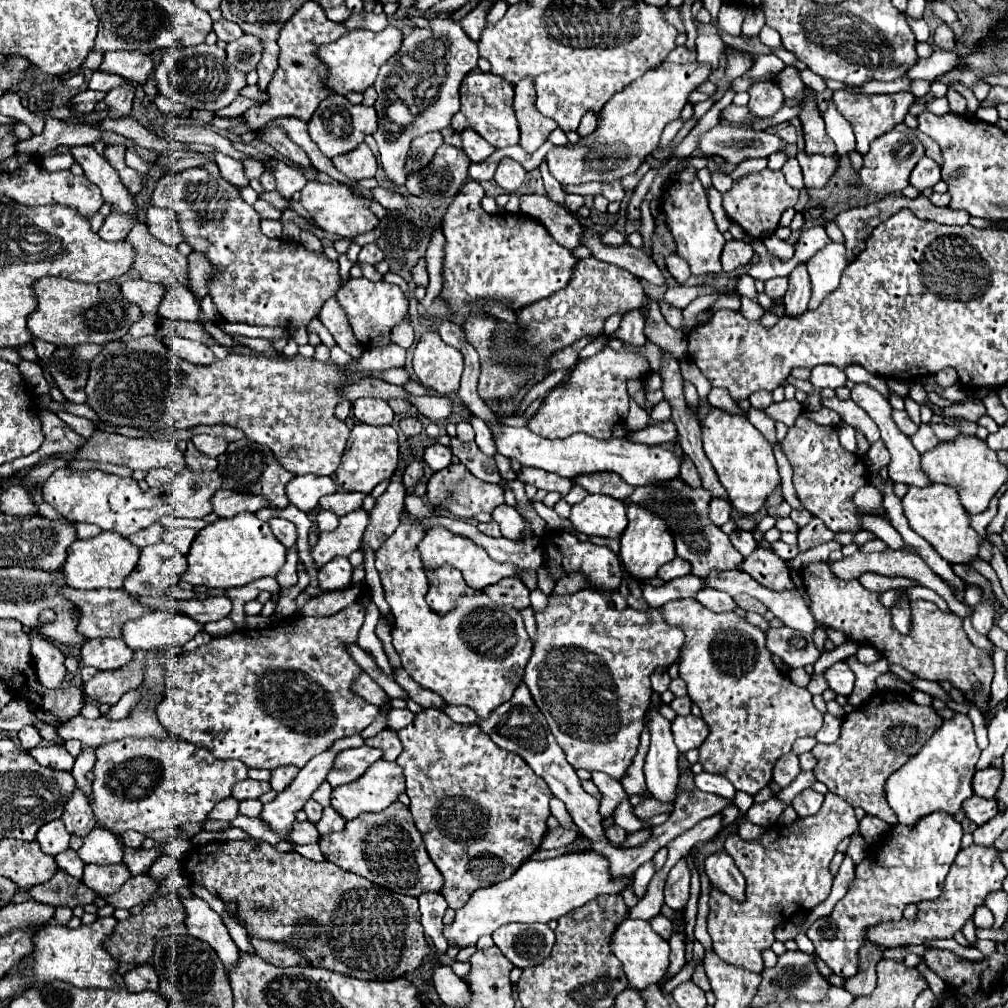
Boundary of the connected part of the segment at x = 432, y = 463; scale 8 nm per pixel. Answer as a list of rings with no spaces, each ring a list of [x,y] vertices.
[[[431,444],[425,448],[425,454],[423,454],[423,460],[425,464],[431,468],[431,470],[443,470],[445,466],[451,464],[451,450],[447,446],[441,446],[441,444]]]

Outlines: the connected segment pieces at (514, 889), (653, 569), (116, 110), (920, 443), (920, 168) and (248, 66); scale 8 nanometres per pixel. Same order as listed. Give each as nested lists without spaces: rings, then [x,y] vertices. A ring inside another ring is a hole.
[[[595,850],[563,854],[541,862],[527,860],[509,880],[477,890],[469,898],[469,902],[455,912],[453,924],[443,928],[443,934],[449,942],[455,942],[459,948],[465,948],[475,944],[477,938],[493,934],[493,930],[497,930],[503,924],[547,924],[551,920],[559,920],[563,914],[587,904],[589,900],[601,894],[621,894],[621,890],[625,890],[631,884],[633,876],[613,878],[609,874],[609,860],[605,860],[605,856],[597,854]]]
[[[633,504],[627,506],[627,518],[629,526],[621,536],[619,558],[623,560],[625,570],[637,580],[655,578],[657,570],[675,558],[675,546],[673,546],[673,536],[669,534],[669,526],[665,526],[665,522],[657,518],[657,514],[649,514],[649,510],[645,510],[643,506],[633,506]]]
[[[133,82],[123,84],[123,86],[117,86],[117,88],[113,88],[113,90],[103,98],[103,102],[105,102],[107,110],[109,110],[107,118],[119,120],[119,118],[125,118],[125,116],[131,114],[133,94],[135,94],[135,90],[133,90],[131,84],[133,84]]]
[[[921,424],[921,426],[919,426],[919,432],[911,438],[911,442],[913,442],[913,446],[915,446],[921,454],[933,450],[933,448],[939,444],[939,440],[937,440],[937,436],[933,434],[933,428],[931,428],[929,424]]]
[[[923,156],[923,158],[919,160],[919,164],[913,168],[909,184],[911,184],[917,192],[923,192],[925,188],[933,188],[939,180],[941,180],[941,168],[939,168],[931,158]]]
[[[243,34],[239,40],[227,44],[227,60],[241,72],[251,72],[261,60],[261,40],[253,34]]]

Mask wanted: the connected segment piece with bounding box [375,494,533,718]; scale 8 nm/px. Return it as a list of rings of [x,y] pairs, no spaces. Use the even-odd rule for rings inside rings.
[[[413,494],[405,498],[405,510],[409,516],[401,520],[399,528],[375,552],[377,558],[375,566],[381,576],[385,600],[389,602],[391,614],[395,616],[393,646],[401,658],[403,668],[417,684],[437,692],[447,704],[469,706],[479,718],[487,718],[497,706],[505,704],[513,696],[515,688],[523,682],[523,672],[533,648],[531,638],[525,632],[521,614],[513,606],[499,606],[493,600],[489,600],[483,592],[477,592],[471,598],[469,596],[459,598],[457,606],[449,610],[449,614],[445,616],[439,616],[429,608],[429,604],[425,602],[427,578],[425,578],[425,570],[421,568],[421,554],[417,554],[417,542],[421,542],[421,538],[427,532],[421,520],[435,516],[435,512],[429,506],[425,506],[419,496]]]

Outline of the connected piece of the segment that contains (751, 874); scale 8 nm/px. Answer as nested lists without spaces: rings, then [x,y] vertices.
[[[829,792],[817,814],[809,818],[797,818],[789,826],[775,824],[753,842],[743,840],[737,830],[729,832],[725,838],[725,850],[733,854],[737,868],[747,880],[747,888],[745,902],[731,902],[731,898],[721,894],[717,886],[709,888],[707,932],[713,940],[713,950],[733,966],[761,972],[761,952],[771,948],[775,942],[773,930],[793,914],[811,910],[829,896],[833,884],[829,862],[837,852],[837,844],[855,834],[857,828],[859,820],[855,818],[853,806]]]

